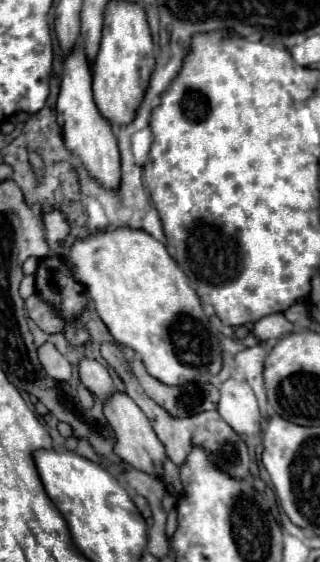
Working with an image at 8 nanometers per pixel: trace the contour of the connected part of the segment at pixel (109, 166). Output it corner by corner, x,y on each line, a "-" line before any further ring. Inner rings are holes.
74,48
70,56
64,60
64,76
60,84
58,104
56,104
58,124
62,128
66,150
70,150
80,160
80,172
92,174
100,186
108,190
116,190
120,186
120,154
118,142
114,136
114,128
108,120
98,112
92,98
92,72
88,60
80,48

